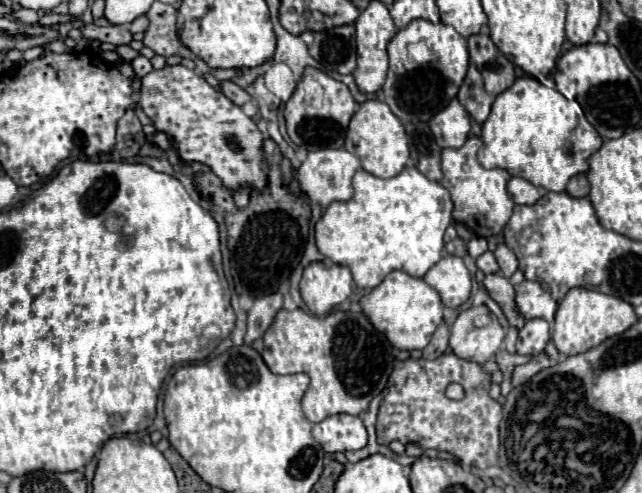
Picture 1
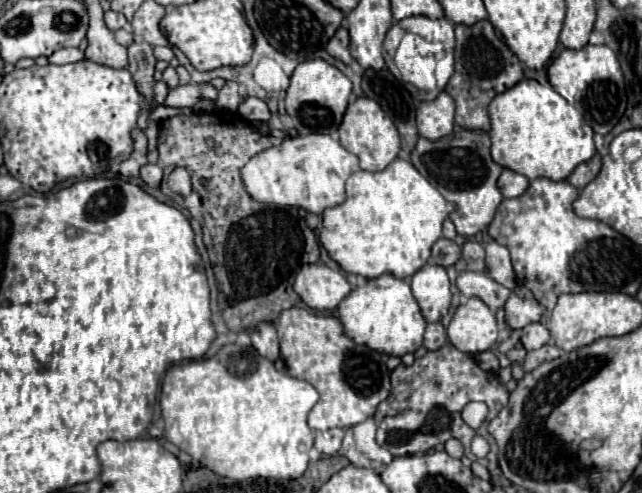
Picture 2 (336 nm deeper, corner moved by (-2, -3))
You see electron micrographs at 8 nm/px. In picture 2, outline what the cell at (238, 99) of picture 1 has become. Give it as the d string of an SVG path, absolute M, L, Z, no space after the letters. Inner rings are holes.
M248 96L244 102L240 102L238 114L248 122L254 122L254 120L268 122L270 120L270 108L266 106L266 102L260 98L252 98L252 96Z

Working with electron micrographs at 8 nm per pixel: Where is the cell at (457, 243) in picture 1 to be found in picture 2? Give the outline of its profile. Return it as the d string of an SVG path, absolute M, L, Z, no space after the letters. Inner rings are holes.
M440 238L440 240L436 240L436 244L432 248L432 258L436 260L436 264L440 264L444 268L452 266L460 258L460 246L454 240Z

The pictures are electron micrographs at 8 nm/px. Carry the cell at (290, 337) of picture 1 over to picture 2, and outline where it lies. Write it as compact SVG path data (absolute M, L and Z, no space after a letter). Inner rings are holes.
M306 308L284 310L276 322L280 354L292 378L310 382L318 394L318 404L310 410L308 426L312 434L330 428L350 428L370 418L376 406L390 394L390 374L384 356L356 344L342 332L334 316L320 316Z

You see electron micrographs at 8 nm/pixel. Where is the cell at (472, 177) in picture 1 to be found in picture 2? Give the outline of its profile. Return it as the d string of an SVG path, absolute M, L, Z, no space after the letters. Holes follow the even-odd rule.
M458 130L442 140L426 140L420 136L410 154L410 162L446 200L456 204L456 210L448 218L454 222L458 234L470 238L492 222L496 208L502 202L502 194L496 186L502 166L490 156L490 136L486 132Z

